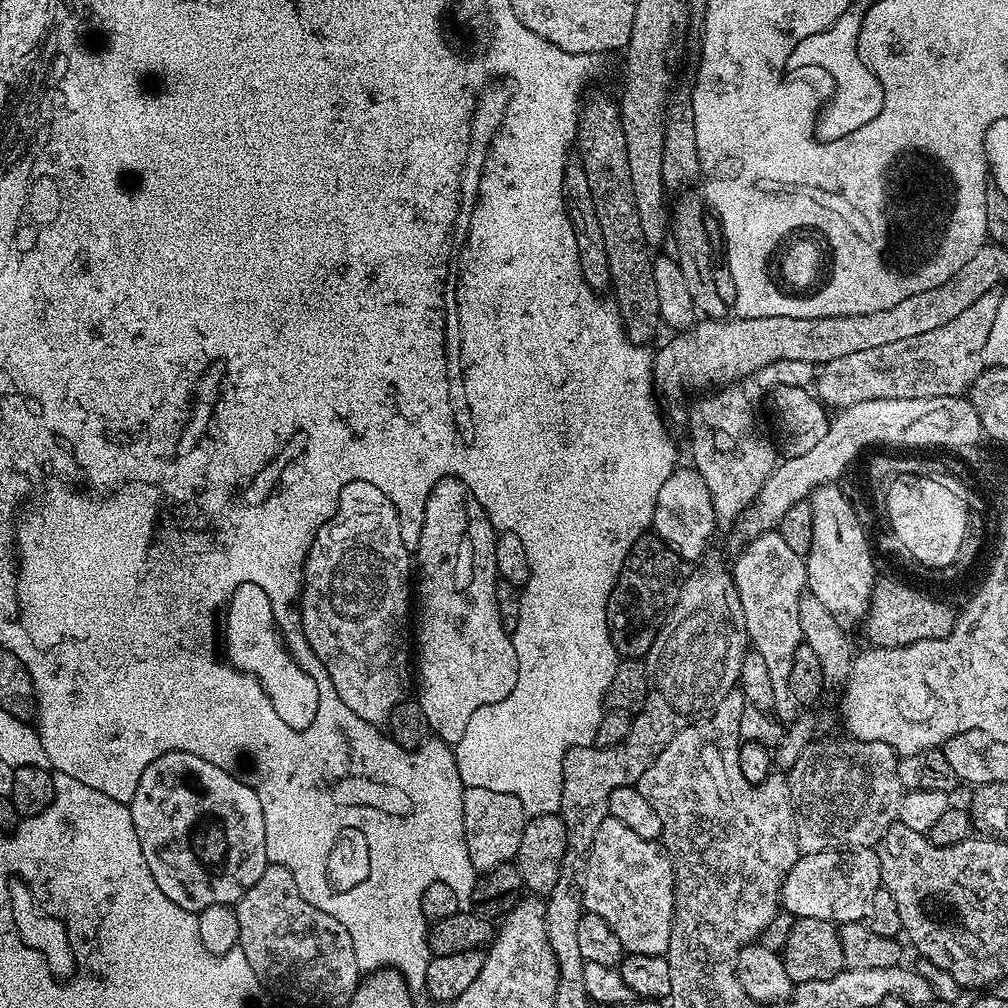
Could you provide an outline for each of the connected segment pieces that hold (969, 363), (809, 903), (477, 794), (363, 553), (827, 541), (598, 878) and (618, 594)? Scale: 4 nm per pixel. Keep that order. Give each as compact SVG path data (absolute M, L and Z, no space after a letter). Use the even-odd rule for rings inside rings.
M991 288L970 310L962 310L958 318L950 318L934 330L826 362L814 381L815 395L832 410L880 398L964 396L976 381L994 318L998 318L1001 295L1000 288Z
M872 848L809 852L801 855L786 874L784 885L780 888L780 902L783 911L792 913L796 918L822 918L832 921L837 926L855 924L863 921L870 898L874 898L874 890L881 887L878 858Z
M465 788L462 810L464 811L466 850L470 854L470 862L476 867L477 873L483 874L494 870L494 866L502 866L515 861L518 854L518 842L522 842L522 830L526 823L526 813L522 802L518 802L518 798L514 798L514 794L498 794L498 790Z
M359 480L340 492L340 501L332 519L316 531L304 570L298 611L300 625L310 650L330 674L338 698L366 722L380 726L394 706L406 699L410 672L410 585L414 580L414 560L402 542L402 530L396 508L374 485Z
M824 484L812 491L810 503L814 514L814 542L806 557L807 591L846 630L859 625L868 615L872 601L872 587L876 585L876 560L872 557L872 544L860 525L861 513L848 508L844 503L845 489L836 484Z
M608 815L594 834L588 862L582 873L582 908L584 912L598 914L614 930L625 953L663 956L670 946L670 930L676 901L676 873L672 871L672 858L657 841L634 834L626 822Z
M644 534L633 539L632 548L624 560L624 568L608 599L608 633L616 648L617 657L625 660L647 657L654 638L660 633L661 626L680 596L680 567L680 555L659 536ZM648 632L656 636L648 636ZM640 640L644 640L644 644L640 644Z

